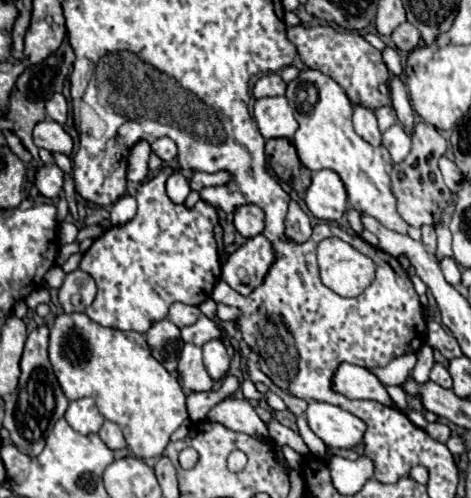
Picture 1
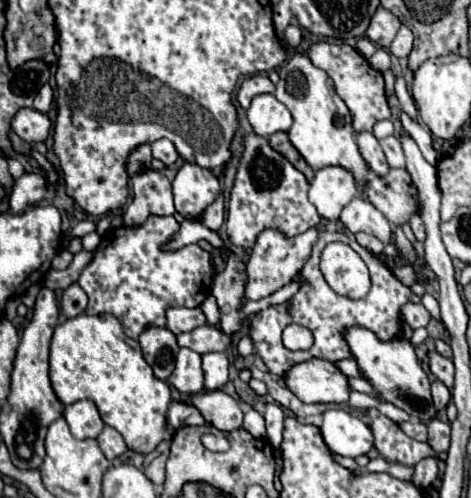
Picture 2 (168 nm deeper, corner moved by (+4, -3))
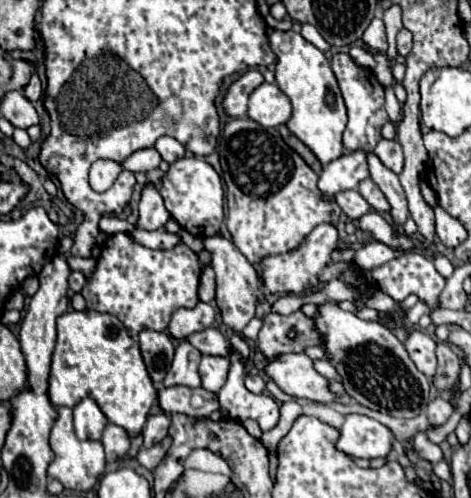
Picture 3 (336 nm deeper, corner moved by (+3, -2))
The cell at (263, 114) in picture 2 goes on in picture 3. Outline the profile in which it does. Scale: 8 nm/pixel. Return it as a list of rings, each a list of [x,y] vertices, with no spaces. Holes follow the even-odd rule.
[[[263,83],[251,93],[247,115],[263,127],[279,127],[291,119],[291,103],[277,85]]]

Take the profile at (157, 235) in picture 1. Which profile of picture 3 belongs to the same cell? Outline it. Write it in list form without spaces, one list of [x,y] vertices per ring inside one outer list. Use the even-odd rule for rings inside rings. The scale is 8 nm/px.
[[[115,233],[103,243],[95,271],[87,279],[81,295],[87,301],[87,309],[119,317],[135,339],[141,329],[165,331],[175,309],[195,307],[199,303],[197,287],[201,269],[197,253],[187,245],[177,245],[169,251],[153,251],[135,243],[129,233]]]

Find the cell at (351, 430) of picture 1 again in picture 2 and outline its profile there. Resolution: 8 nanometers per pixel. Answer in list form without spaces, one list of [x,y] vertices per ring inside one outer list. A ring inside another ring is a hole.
[[[328,410],[320,430],[326,446],[340,456],[356,458],[368,454],[374,446],[370,426],[346,410]]]

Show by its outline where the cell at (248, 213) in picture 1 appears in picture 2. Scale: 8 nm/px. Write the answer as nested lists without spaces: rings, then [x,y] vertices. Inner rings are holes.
[[[252,132],[242,138],[242,144],[244,152],[238,162],[234,186],[228,200],[226,230],[230,242],[234,246],[250,250],[256,242],[256,236],[266,228],[280,230],[284,236],[292,238],[312,226],[318,226],[322,222],[322,216],[306,196],[310,188],[306,176],[296,170],[280,152],[276,152],[266,136]]]

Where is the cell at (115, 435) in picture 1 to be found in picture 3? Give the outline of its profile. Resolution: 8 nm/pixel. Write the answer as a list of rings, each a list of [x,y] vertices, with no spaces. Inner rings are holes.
[[[109,423],[105,427],[101,443],[105,447],[107,463],[115,463],[117,459],[121,459],[129,451],[129,437],[127,437],[127,433],[121,427],[113,425],[113,423]]]

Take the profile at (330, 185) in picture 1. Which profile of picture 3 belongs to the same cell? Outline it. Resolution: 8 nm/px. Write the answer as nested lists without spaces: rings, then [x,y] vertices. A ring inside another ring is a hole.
[[[351,151],[343,157],[323,165],[319,175],[319,193],[323,199],[335,199],[337,193],[357,189],[357,185],[369,177],[365,151]]]

